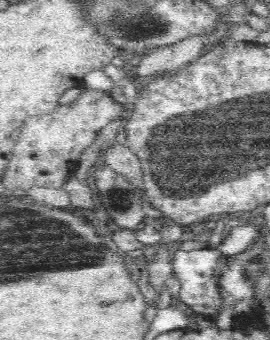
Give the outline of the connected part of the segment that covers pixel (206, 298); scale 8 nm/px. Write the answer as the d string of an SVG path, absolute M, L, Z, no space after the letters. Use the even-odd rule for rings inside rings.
M203 248L192 251L176 251L176 257L172 259L172 276L181 285L180 299L191 308L195 314L199 314L205 319L214 322L219 315L218 309L222 305L222 287L220 286L220 276L216 273L216 266L224 254L216 249Z

